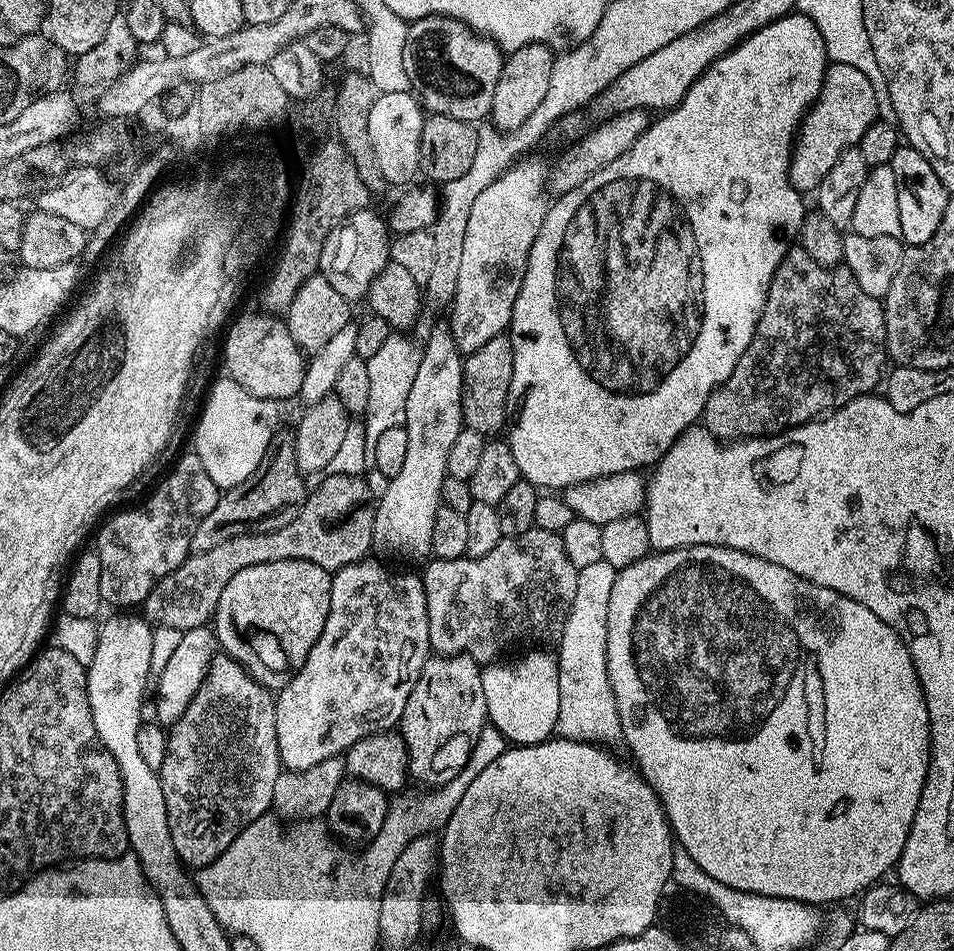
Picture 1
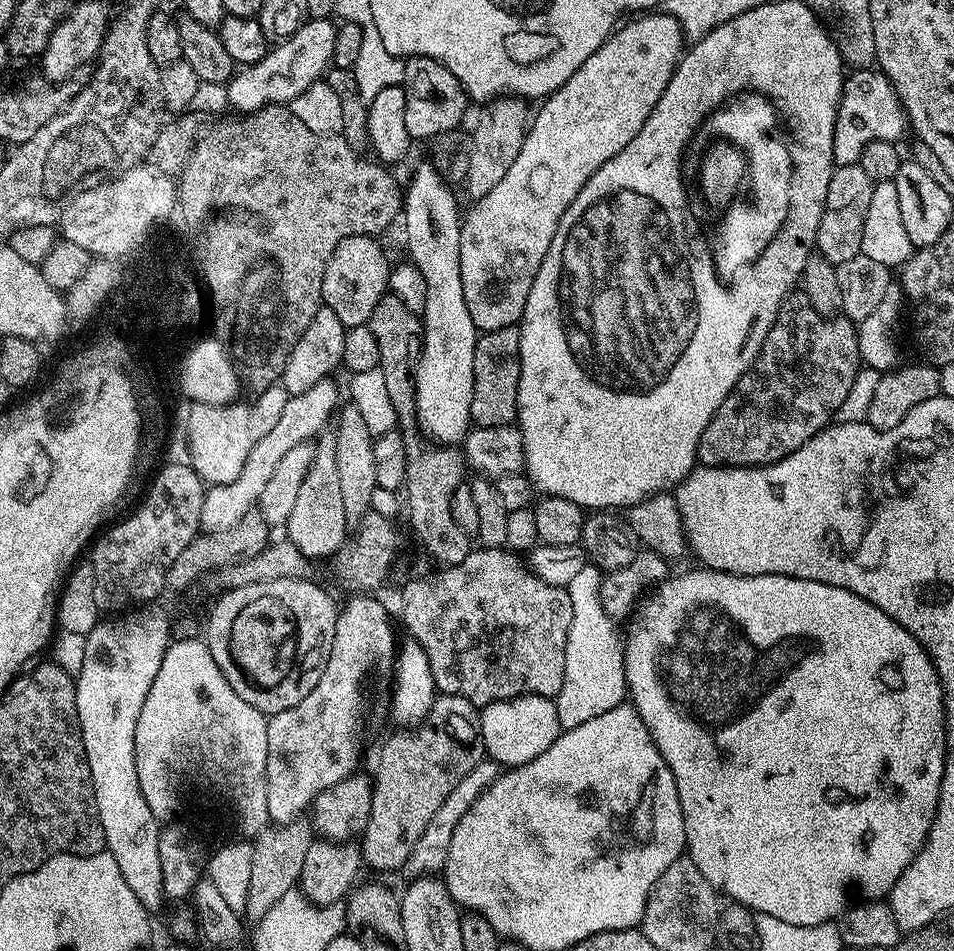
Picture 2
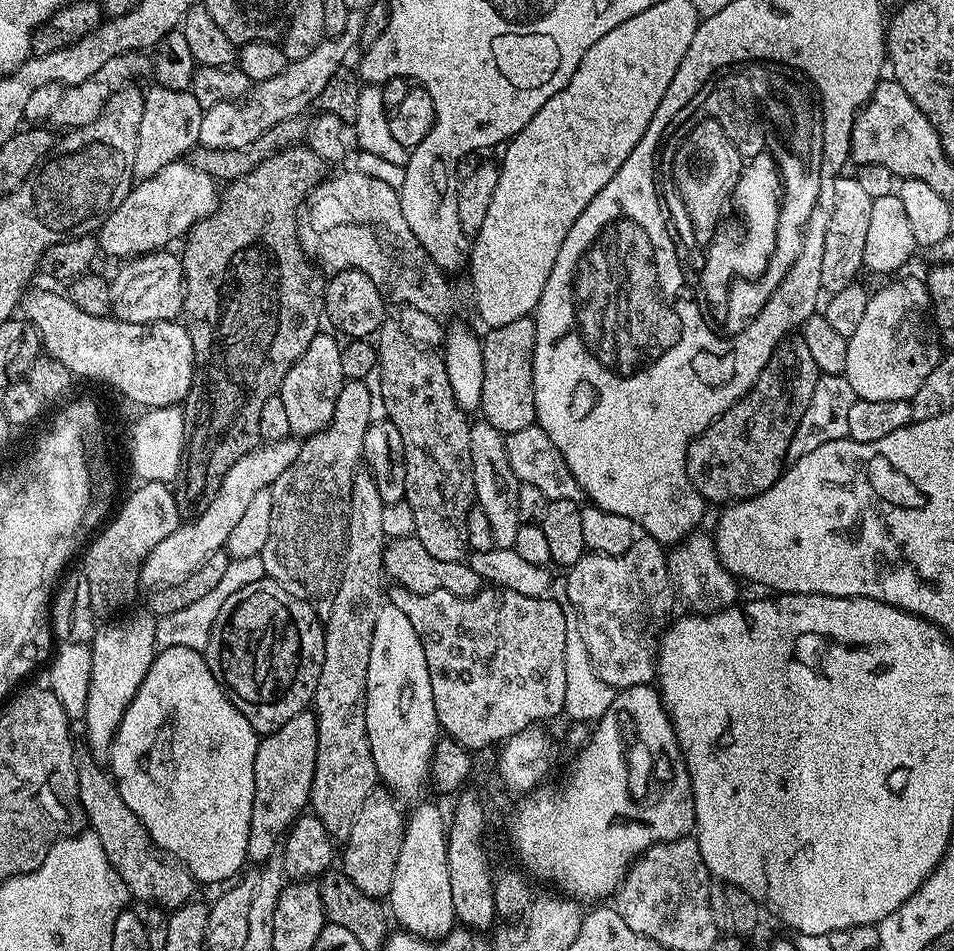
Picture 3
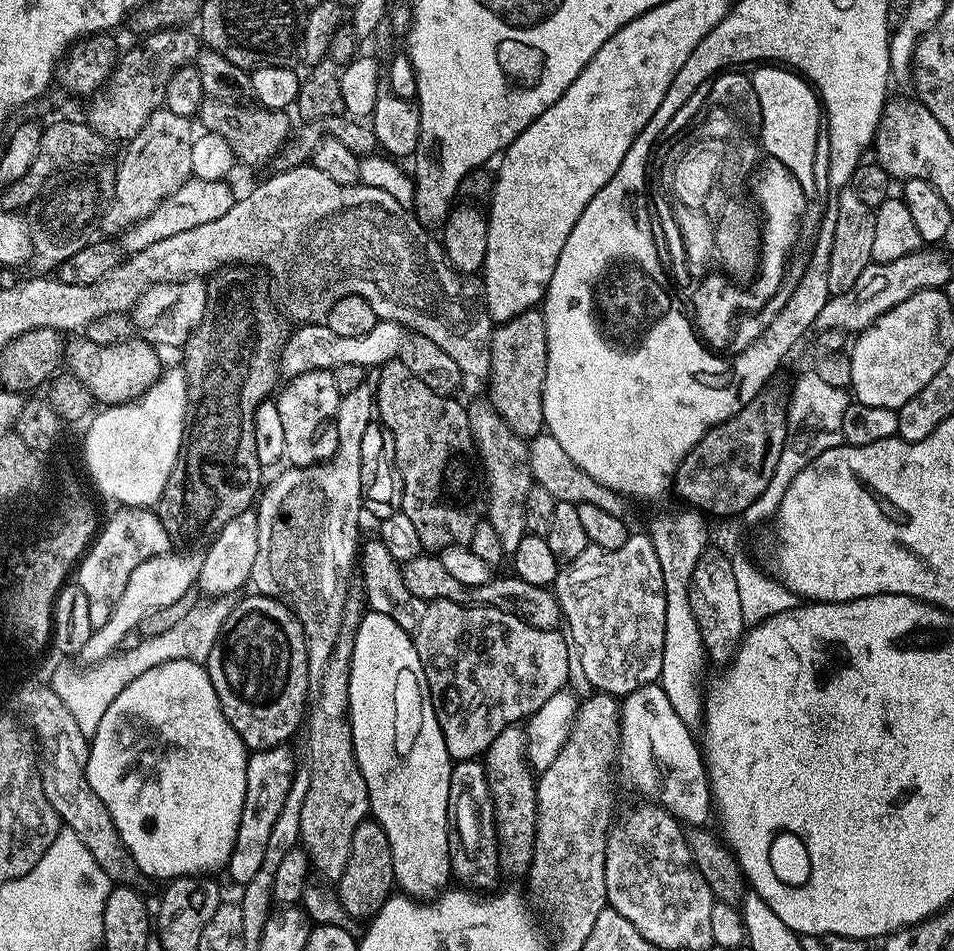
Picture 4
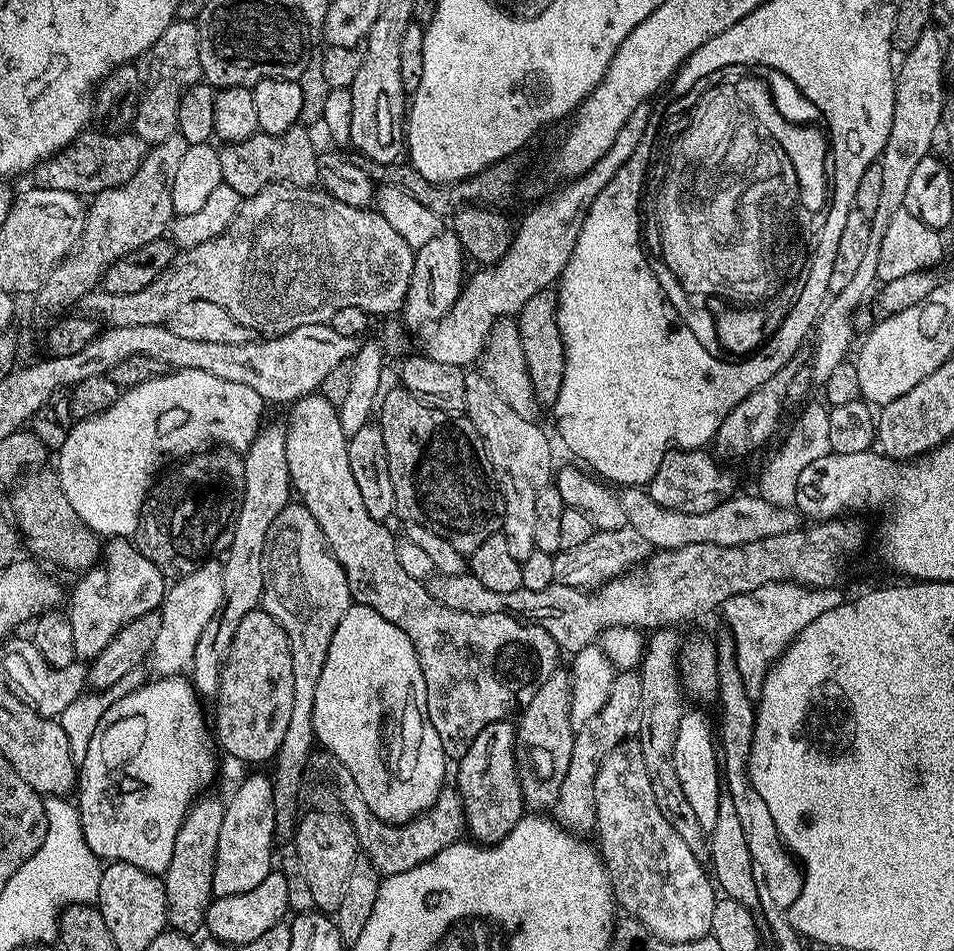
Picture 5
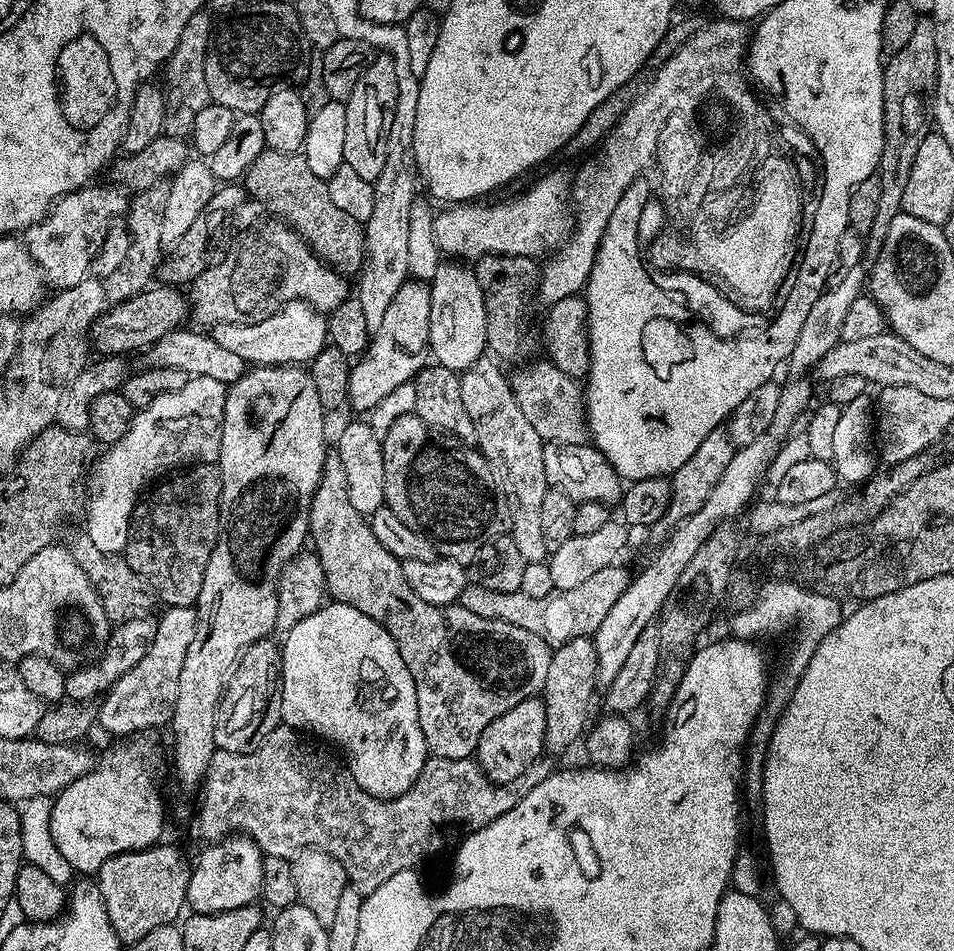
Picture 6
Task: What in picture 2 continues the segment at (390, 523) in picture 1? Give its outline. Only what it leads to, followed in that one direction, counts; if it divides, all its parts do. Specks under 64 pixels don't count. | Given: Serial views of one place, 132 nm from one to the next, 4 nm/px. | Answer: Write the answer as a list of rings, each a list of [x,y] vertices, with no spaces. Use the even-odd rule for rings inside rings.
[[[431,162],[420,164],[412,181],[406,184],[402,196],[402,221],[404,232],[408,235],[408,252],[411,263],[422,270],[426,278],[426,310],[422,313],[424,334],[420,364],[416,368],[416,422],[419,431],[433,445],[456,446],[463,441],[470,431],[472,415],[470,402],[474,398],[474,346],[478,330],[466,310],[466,294],[462,294],[462,266],[460,265],[460,226],[462,208],[456,205],[456,196],[448,192],[450,184],[440,176]]]

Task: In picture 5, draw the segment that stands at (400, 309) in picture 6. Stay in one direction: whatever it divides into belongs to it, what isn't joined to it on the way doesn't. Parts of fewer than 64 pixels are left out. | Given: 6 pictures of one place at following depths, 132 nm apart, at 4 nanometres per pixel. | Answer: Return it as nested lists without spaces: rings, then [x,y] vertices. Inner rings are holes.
[[[451,230],[438,233],[426,245],[415,249],[415,253],[416,261],[410,274],[410,286],[404,299],[402,317],[404,316],[405,325],[408,323],[412,328],[424,330],[439,324],[440,319],[452,309],[454,302],[460,297],[460,290],[466,283],[466,253],[459,237]]]

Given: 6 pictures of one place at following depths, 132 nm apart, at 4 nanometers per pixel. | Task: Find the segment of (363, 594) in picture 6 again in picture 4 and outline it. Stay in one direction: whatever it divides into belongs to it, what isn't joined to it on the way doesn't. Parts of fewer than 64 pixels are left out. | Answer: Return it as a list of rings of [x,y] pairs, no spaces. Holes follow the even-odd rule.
[[[326,368],[298,374],[291,377],[287,383],[288,385],[284,389],[281,387],[274,396],[286,437],[284,460],[293,468],[309,468],[312,464],[321,464],[338,450],[336,419],[341,398],[338,386],[334,383],[331,371]],[[379,542],[367,544],[358,552],[358,576],[364,579],[367,607],[394,618],[394,622],[410,634],[410,642],[414,642],[414,650],[418,650],[418,658],[424,667],[434,714],[438,718],[442,738],[446,738],[446,750],[453,761],[483,757],[490,742],[494,742],[502,730],[527,721],[548,698],[569,683],[570,644],[563,631],[538,630],[522,617],[491,606],[465,606],[449,600],[418,598],[406,590],[402,566],[390,558],[390,550]]]

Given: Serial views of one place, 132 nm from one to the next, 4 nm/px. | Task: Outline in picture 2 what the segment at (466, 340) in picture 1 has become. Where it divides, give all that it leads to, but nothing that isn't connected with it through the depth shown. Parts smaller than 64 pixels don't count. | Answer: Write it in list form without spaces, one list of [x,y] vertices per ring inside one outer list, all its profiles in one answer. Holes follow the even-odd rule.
[[[640,14],[629,19],[627,23],[617,27],[608,37],[608,41],[598,50],[594,50],[594,54],[590,54],[590,58],[586,58],[586,62],[582,62],[582,66],[578,66],[578,70],[574,70],[572,77],[539,105],[541,108],[537,112],[535,109],[528,126],[528,133],[522,142],[522,150],[518,150],[518,158],[514,158],[510,171],[504,175],[502,182],[498,182],[498,186],[494,186],[494,190],[490,190],[490,194],[475,201],[471,205],[472,209],[469,212],[467,209],[463,213],[460,226],[462,294],[466,294],[466,310],[470,310],[470,318],[481,333],[502,330],[502,326],[511,324],[519,325],[522,314],[526,310],[526,298],[530,298],[530,286],[534,286],[538,266],[542,266],[542,258],[546,258],[546,250],[550,250],[550,242],[554,242],[554,234],[558,230],[558,222],[562,218],[562,214],[566,214],[570,202],[574,202],[574,198],[578,198],[578,190],[582,190],[582,186],[586,186],[590,174],[594,174],[594,170],[598,170],[598,166],[602,166],[602,162],[610,162],[610,158],[614,158],[614,154],[618,154],[618,150],[622,150],[622,146],[626,146],[630,142],[630,138],[634,138],[634,134],[638,134],[638,130],[642,130],[646,118],[650,118],[650,110],[654,110],[654,106],[658,106],[658,98],[662,98],[664,91],[671,85],[674,70],[686,48],[686,37],[683,30],[680,29],[680,23],[667,14]]]

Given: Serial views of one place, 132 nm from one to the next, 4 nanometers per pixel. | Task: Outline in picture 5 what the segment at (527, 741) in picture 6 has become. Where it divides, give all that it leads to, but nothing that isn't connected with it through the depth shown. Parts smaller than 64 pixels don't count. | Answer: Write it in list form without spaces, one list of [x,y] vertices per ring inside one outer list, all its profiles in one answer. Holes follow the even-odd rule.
[[[511,719],[490,722],[490,726],[470,742],[470,750],[466,750],[455,768],[454,787],[462,798],[467,835],[485,846],[499,844],[526,815],[520,771],[516,769],[516,724]]]

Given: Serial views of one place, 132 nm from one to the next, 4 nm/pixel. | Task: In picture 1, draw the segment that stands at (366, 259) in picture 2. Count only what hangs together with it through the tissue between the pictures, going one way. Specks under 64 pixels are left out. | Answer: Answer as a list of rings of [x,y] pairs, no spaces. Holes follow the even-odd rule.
[[[366,207],[361,212],[347,216],[341,224],[334,226],[334,230],[330,230],[330,234],[322,246],[319,275],[324,276],[326,282],[330,282],[330,286],[334,286],[334,290],[338,294],[342,294],[342,298],[349,302],[363,301],[370,290],[370,282],[374,282],[374,278],[378,278],[378,274],[382,274],[384,267],[390,263],[389,227],[383,215],[379,216],[378,213],[372,211],[371,207]]]

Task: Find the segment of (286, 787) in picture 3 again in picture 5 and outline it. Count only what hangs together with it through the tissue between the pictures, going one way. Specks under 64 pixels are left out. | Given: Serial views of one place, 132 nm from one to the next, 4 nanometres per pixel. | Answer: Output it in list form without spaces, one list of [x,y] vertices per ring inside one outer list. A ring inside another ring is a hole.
[[[256,770],[236,788],[232,797],[227,797],[224,805],[222,826],[218,830],[218,854],[214,862],[214,878],[212,879],[212,895],[229,896],[230,894],[246,894],[246,890],[254,890],[266,874],[274,871],[272,864],[272,843],[278,840],[276,823],[274,822],[274,790],[271,775]]]

